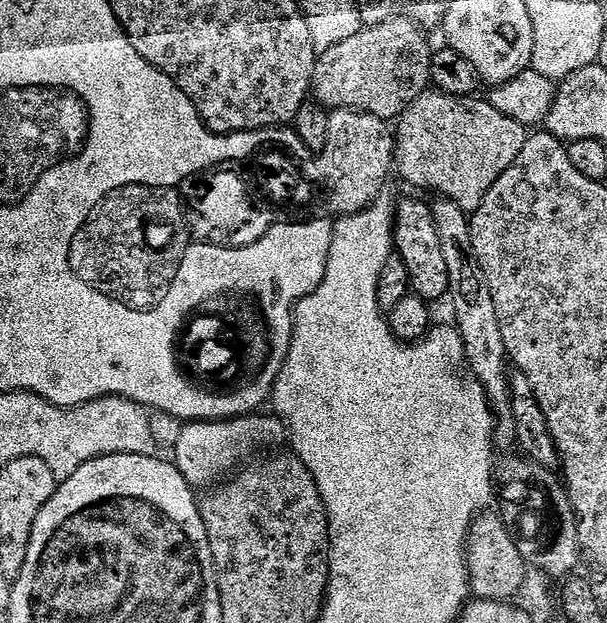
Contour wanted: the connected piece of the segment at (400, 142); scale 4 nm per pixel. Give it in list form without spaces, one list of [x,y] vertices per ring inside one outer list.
[[[438,91],[422,93],[398,118],[395,138],[397,173],[409,184],[419,189],[432,189],[433,194],[451,200],[468,215],[481,207],[485,195],[489,195],[489,187],[509,171],[529,136],[525,126],[501,115],[501,111],[491,106],[490,100],[479,100],[475,97],[450,97],[448,93]]]

